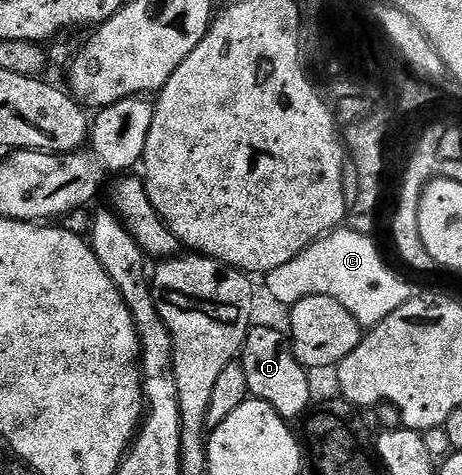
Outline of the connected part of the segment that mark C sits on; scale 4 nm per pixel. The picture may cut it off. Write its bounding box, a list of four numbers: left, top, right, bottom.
[266,230,413,324]

